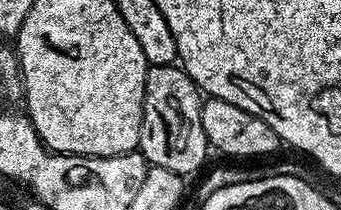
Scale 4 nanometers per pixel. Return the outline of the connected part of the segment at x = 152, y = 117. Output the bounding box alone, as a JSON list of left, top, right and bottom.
[138,64,209,175]

